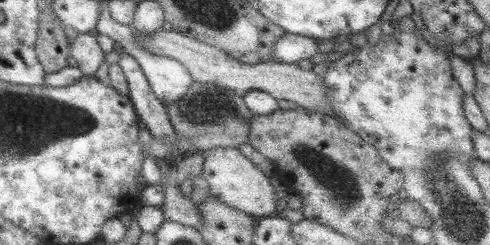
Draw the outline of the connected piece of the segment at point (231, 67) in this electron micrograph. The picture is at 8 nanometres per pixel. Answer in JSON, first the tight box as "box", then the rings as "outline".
{"box":[133,29,332,115],"outline":[[[161,29],[151,33],[148,37],[134,35],[133,42],[138,43],[142,49],[152,54],[177,60],[186,68],[194,82],[216,84],[236,92],[239,96],[243,96],[249,91],[261,91],[272,96],[277,102],[280,100],[291,101],[298,107],[325,115],[332,111],[325,100],[325,91],[321,84],[322,76],[315,74],[310,69],[302,70],[294,63],[275,63],[270,60],[256,64],[244,64],[244,62],[227,56],[217,47],[198,42],[198,40],[194,42],[193,38],[183,36],[174,30],[167,32]]]}

